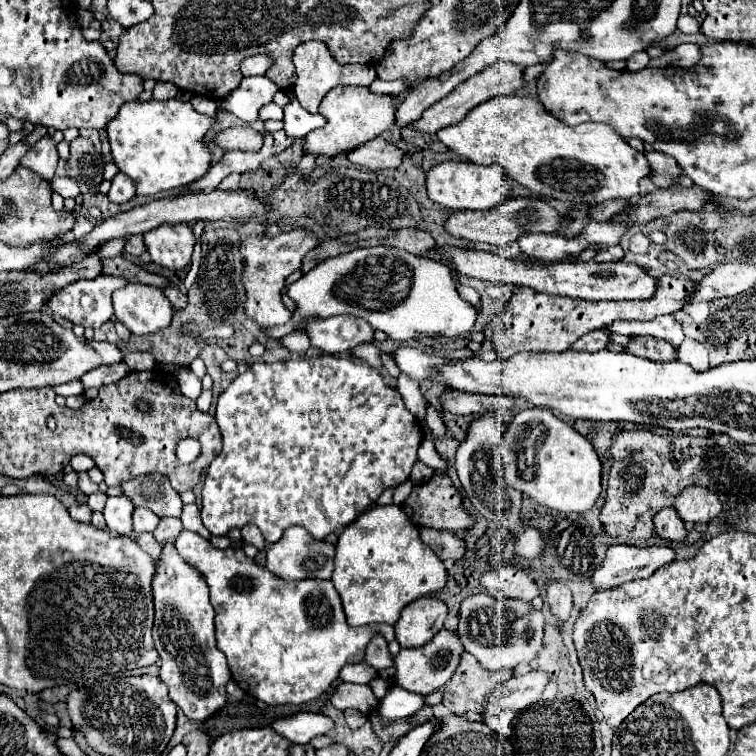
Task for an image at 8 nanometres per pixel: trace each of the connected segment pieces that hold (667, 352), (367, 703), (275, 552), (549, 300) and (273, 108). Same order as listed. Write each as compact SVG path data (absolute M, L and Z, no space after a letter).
M631 337L629 343L623 347L625 353L651 359L651 361L675 361L675 347L657 337Z
M341 683L331 695L331 703L339 709L357 709L363 715L369 715L377 707L377 699L367 684Z
M289 527L283 533L283 539L279 543L273 543L267 551L267 569L285 581L299 581L299 579L331 579L333 573L333 555L335 545L327 541L315 541L303 527Z
M663 275L659 279L663 287L647 301L583 301L583 299L569 299L569 297L555 297L547 293L539 293L529 287L519 287L513 297L509 299L505 313L501 317L501 325L493 335L493 347L499 359L509 359L521 351L555 351L561 353L569 349L581 335L603 329L617 319L627 321L649 321L659 315L677 313L685 307L689 295L697 289L697 283L687 277L673 277Z
M269 103L269 105L265 105L263 111L259 111L259 119L263 119L263 121L265 119L283 119L283 109L275 103Z

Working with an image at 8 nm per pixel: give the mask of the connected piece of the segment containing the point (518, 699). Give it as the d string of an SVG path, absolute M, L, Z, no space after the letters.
M529 671L521 677L511 677L503 685L495 689L483 703L485 715L497 715L501 711L523 711L525 707L539 701L545 685L547 685L547 673L543 671Z

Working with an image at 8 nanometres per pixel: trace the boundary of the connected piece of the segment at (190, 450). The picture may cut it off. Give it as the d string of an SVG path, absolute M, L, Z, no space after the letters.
M187 438L179 442L176 455L180 463L187 464L195 459L200 454L199 443L195 439Z

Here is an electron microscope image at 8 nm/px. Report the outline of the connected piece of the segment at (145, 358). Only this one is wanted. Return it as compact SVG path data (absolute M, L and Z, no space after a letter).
M129 353L125 355L125 363L131 371L151 371L153 369L153 355L151 353Z

